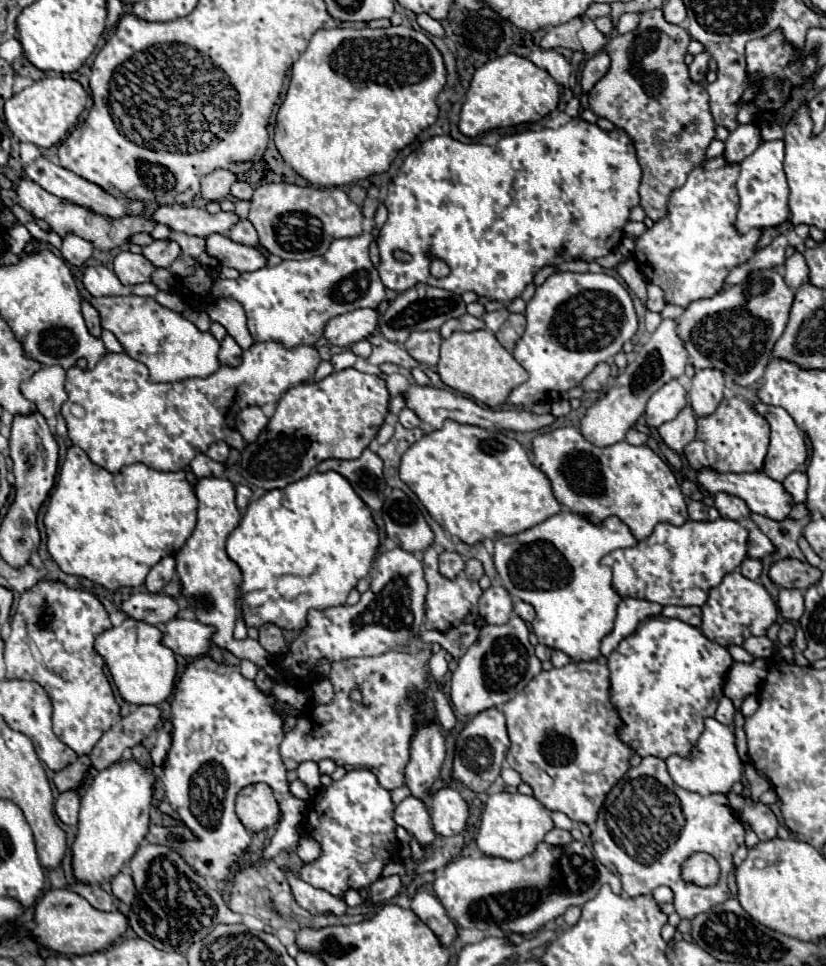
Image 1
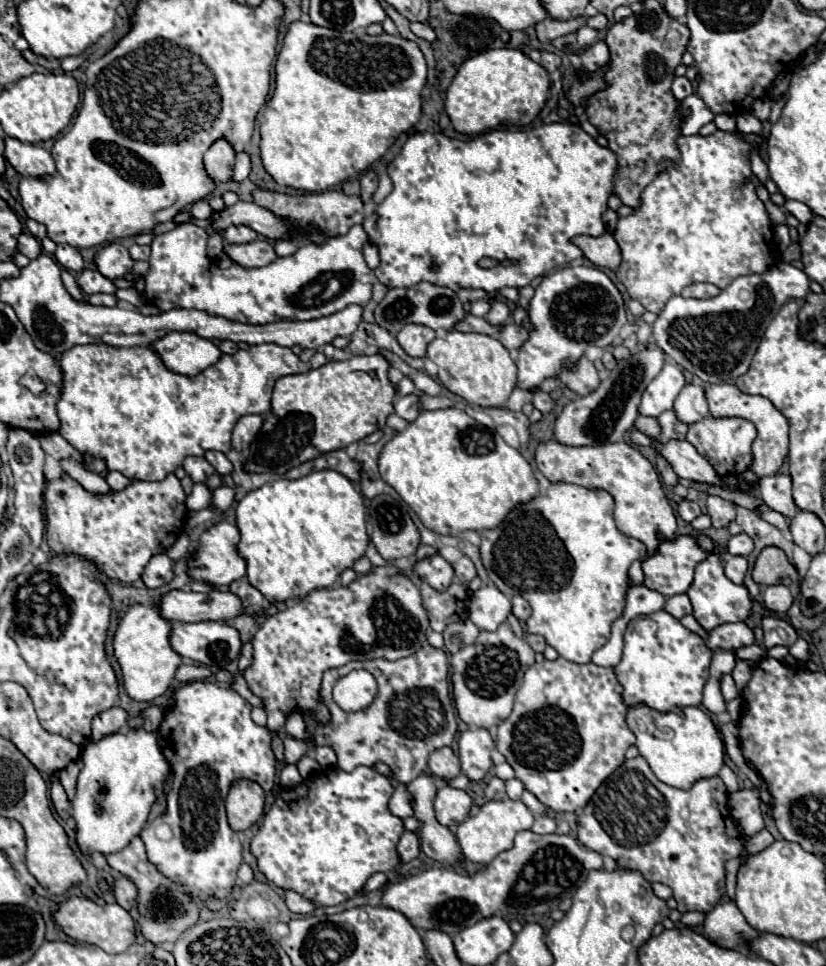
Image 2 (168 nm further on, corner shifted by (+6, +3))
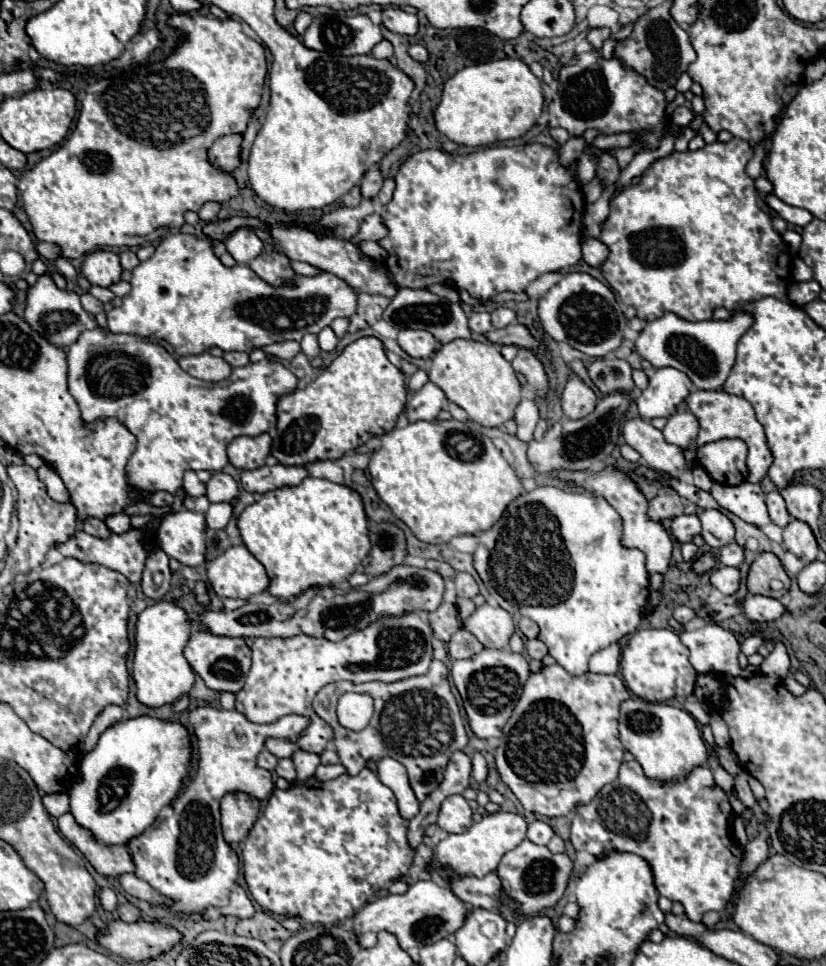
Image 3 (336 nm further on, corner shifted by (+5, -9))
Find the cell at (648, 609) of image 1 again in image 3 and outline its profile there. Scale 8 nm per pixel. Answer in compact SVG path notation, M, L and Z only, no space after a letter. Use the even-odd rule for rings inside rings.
M614 643L608 649L602 649L592 655L590 659L590 671L592 673L604 673L604 675L614 675L618 671L620 663L620 645Z

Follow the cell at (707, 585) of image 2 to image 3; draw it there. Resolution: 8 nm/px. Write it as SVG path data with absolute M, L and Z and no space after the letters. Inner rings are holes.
M700 555L700 557L692 563L692 567L694 567L694 571L698 571L698 573L706 573L706 571L710 571L710 569L714 567L714 557L712 557L712 555Z

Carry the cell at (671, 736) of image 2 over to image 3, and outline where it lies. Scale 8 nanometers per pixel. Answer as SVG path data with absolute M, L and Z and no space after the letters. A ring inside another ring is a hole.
M626 699L620 703L620 741L642 765L644 773L656 781L682 781L694 767L704 765L708 751L702 741L702 731L690 713L668 705Z

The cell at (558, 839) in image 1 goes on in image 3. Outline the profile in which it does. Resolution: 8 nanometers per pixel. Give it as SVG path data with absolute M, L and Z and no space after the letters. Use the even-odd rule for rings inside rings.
M538 819L528 825L528 833L526 833L526 837L532 843L538 843L538 845L546 845L552 835L554 835L552 827L548 823L544 823L544 821L538 821Z

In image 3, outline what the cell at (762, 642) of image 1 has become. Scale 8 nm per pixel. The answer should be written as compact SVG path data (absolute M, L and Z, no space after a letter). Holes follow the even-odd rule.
M712 623L694 631L682 631L680 641L688 647L690 663L698 673L748 675L748 669L738 665L740 645L736 637L720 625Z

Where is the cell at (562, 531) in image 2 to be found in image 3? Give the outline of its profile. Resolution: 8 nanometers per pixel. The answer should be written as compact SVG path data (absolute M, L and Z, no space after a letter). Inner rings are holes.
M538 487L516 497L500 521L480 533L478 539L480 545L474 553L474 565L490 595L508 613L530 617L540 627L540 641L546 643L548 653L570 675L584 675L588 671L588 659L596 651L634 633L644 619L650 593L644 553L620 543L622 519L604 497Z

